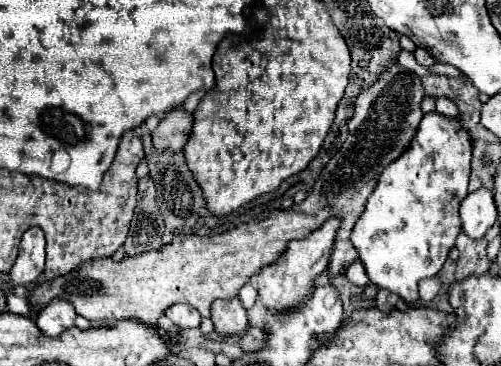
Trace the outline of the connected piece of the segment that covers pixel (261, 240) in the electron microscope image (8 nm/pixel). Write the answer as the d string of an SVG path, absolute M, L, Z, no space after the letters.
M398 62L388 64L378 80L356 96L348 138L324 166L306 200L294 204L290 210L264 212L252 218L248 224L210 238L174 238L170 244L162 246L162 250L152 250L120 262L114 262L112 258L90 260L66 276L46 280L36 286L36 290L30 294L32 308L44 308L52 298L66 298L74 304L76 312L90 322L102 320L110 324L116 320L134 318L156 324L166 308L186 302L202 316L210 316L210 304L216 298L234 298L254 274L284 254L290 240L306 238L332 216L340 218L340 228L336 232L326 270L330 282L334 282L336 276L344 274L344 268L358 260L358 252L350 242L352 226L364 212L364 204L376 188L382 170L408 150L424 116L420 110L422 100L422 80L414 72L402 70Z

